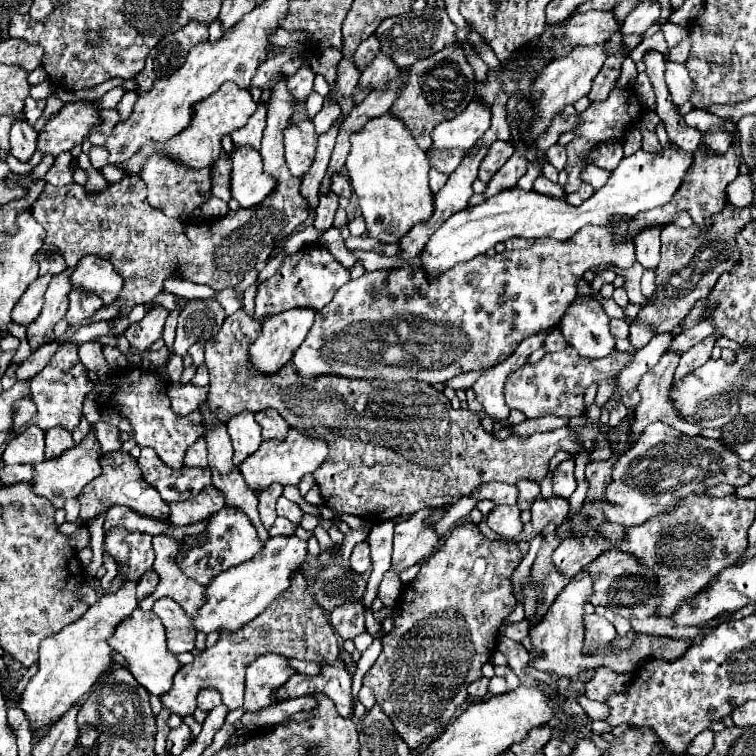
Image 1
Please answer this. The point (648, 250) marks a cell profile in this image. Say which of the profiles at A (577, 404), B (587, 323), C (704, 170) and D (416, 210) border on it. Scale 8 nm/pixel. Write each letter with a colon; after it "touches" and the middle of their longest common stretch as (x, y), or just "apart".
A: apart
B: apart
C: touches (647, 227)
D: apart

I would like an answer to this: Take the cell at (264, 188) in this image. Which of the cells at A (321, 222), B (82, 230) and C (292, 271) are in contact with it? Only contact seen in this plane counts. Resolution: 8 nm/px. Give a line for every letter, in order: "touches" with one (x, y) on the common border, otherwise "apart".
A: apart
B: touches (268, 175)
C: apart

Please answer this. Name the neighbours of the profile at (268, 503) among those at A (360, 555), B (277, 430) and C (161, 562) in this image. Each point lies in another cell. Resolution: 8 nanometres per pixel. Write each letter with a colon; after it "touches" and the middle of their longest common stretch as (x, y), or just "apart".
A: apart
B: apart
C: apart

